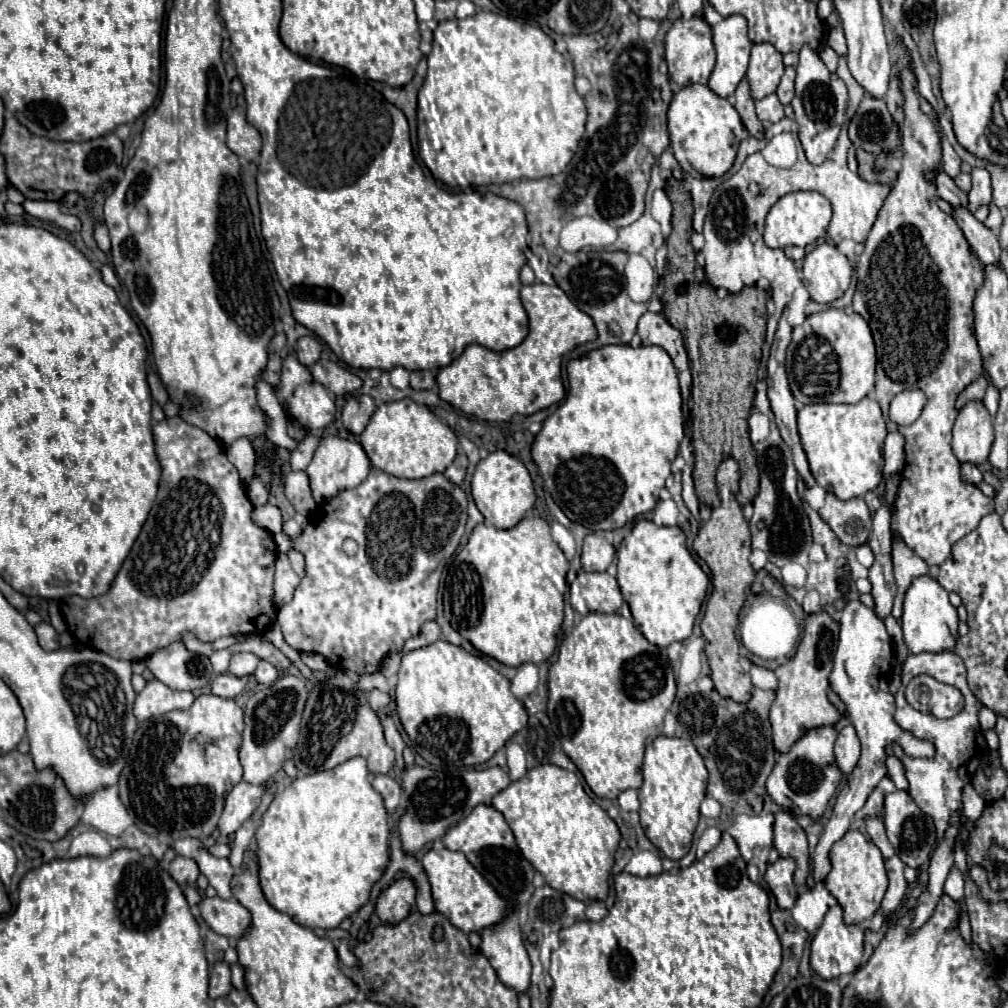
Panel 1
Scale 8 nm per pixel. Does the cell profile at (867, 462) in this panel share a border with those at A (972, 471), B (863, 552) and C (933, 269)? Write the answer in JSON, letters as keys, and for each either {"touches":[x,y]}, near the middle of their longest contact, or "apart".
{"A":"apart","B":"apart","C":{"touches":[882,413]}}

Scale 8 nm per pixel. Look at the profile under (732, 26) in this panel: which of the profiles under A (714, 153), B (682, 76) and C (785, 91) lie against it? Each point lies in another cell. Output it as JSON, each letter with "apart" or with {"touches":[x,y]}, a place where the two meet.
{"A":{"touches":[717,93]},"B":{"touches":[715,55]},"C":"apart"}

